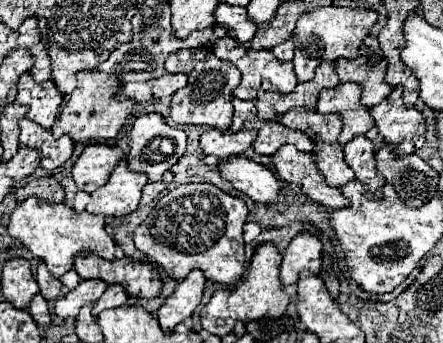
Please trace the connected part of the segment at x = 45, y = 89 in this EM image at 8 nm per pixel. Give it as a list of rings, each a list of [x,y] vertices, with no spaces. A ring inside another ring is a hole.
[[[29,73],[19,77],[17,103],[29,107],[27,119],[37,121],[45,129],[51,129],[51,125],[59,113],[61,101],[63,101],[63,93],[57,89],[55,81],[35,83]]]

